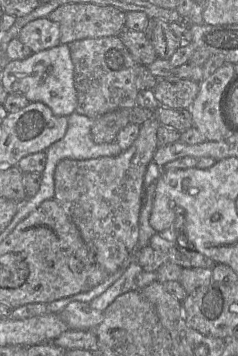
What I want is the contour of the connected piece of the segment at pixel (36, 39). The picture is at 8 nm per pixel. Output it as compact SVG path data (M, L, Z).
M48 17L37 18L27 23L19 33L19 40L32 52L39 52L58 46L61 32L59 24Z

